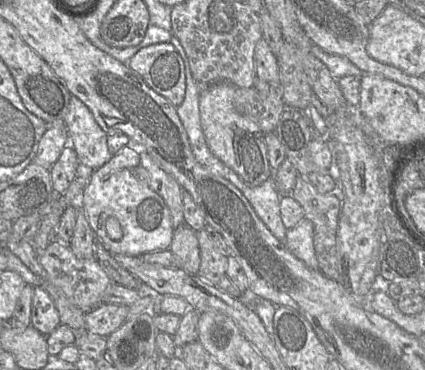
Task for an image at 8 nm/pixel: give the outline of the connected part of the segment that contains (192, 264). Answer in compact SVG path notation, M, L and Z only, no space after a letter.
M186 225L174 229L169 250L175 256L180 269L192 275L197 274L201 260L195 231Z

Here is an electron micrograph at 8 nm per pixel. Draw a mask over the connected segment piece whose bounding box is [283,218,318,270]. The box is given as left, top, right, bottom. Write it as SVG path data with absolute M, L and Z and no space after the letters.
M304 218L295 227L288 229L283 243L306 266L312 270L318 270L313 236L313 223L309 219Z

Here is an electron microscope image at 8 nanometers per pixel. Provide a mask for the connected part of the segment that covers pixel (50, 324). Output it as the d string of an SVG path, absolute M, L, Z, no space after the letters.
M34 287L31 326L45 336L61 325L59 312L51 296L41 287Z

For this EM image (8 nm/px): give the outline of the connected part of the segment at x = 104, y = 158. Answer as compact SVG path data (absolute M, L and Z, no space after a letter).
M72 96L64 123L69 145L75 150L79 164L93 171L106 164L112 157L108 150L108 134L95 121L90 109Z

